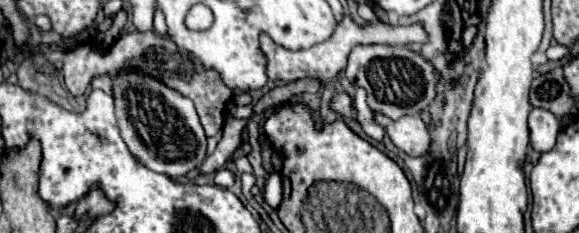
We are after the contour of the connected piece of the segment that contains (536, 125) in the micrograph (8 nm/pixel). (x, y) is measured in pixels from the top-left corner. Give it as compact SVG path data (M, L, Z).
M534 108L528 116L528 128L530 128L532 148L542 154L554 148L562 124L560 118L554 116L552 112L546 112L544 108Z

